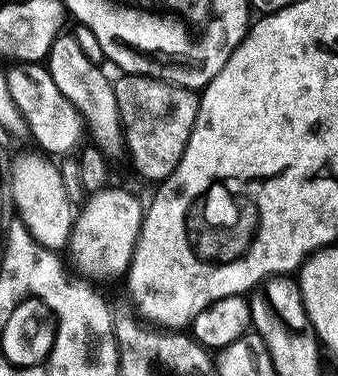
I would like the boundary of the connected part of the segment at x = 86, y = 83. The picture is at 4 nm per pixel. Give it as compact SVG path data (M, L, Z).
M61 35L50 47L46 58L46 68L58 91L66 95L66 99L80 113L83 128L92 136L91 144L97 147L104 157L112 159L115 153L124 153L126 144L124 131L120 127L120 112L118 111L118 99L114 99L114 84L106 74L100 70L97 62L86 59L82 55L82 47L71 35Z

